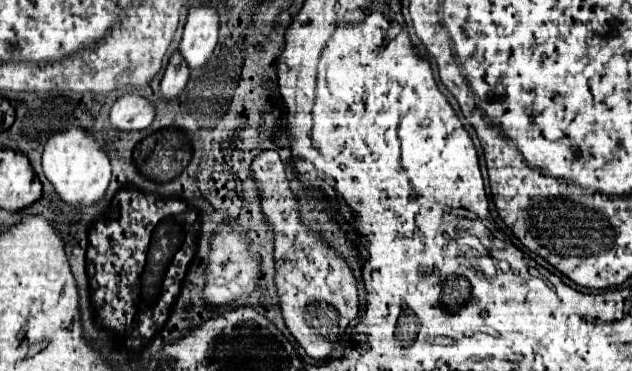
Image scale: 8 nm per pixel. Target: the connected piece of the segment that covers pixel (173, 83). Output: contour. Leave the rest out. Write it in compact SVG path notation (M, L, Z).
M173 53L169 59L169 65L165 69L165 75L161 79L161 97L165 101L179 97L179 93L187 85L187 79L189 79L189 69L183 63L183 57L179 53Z

